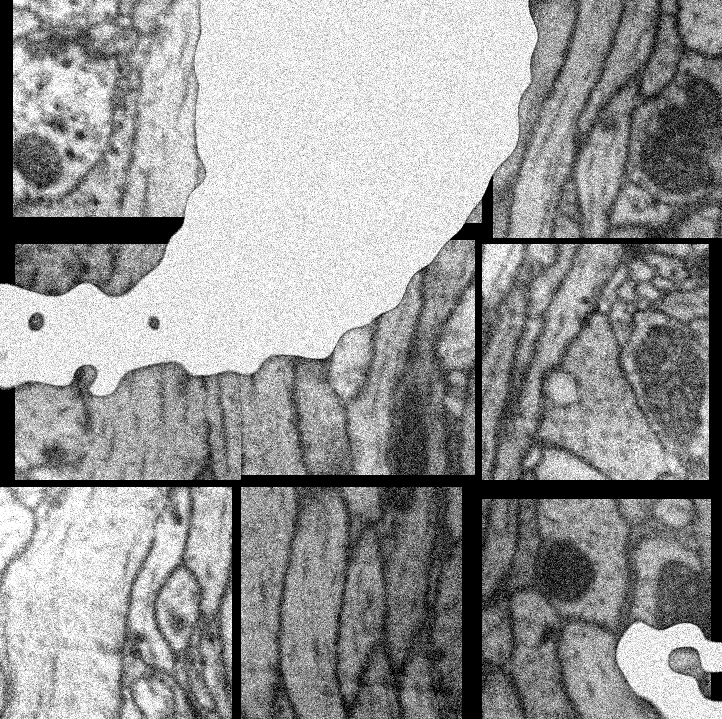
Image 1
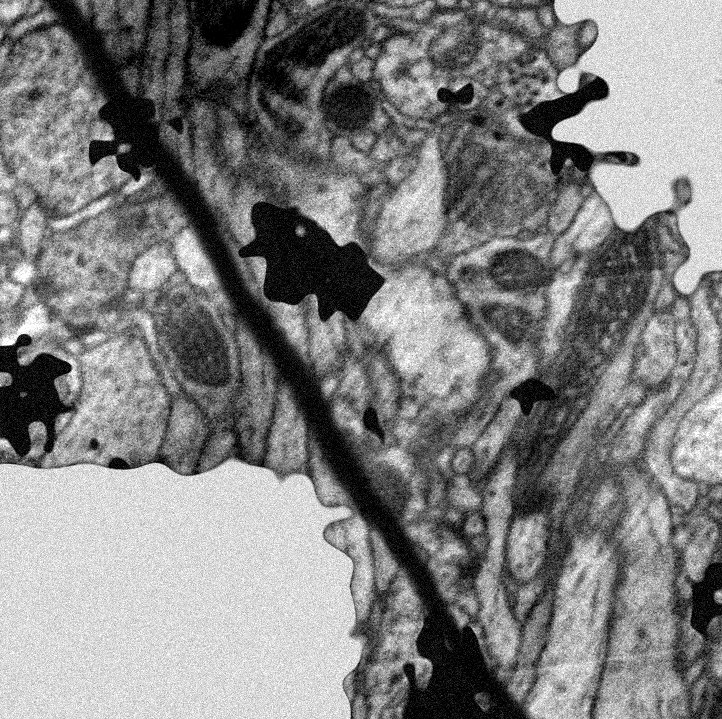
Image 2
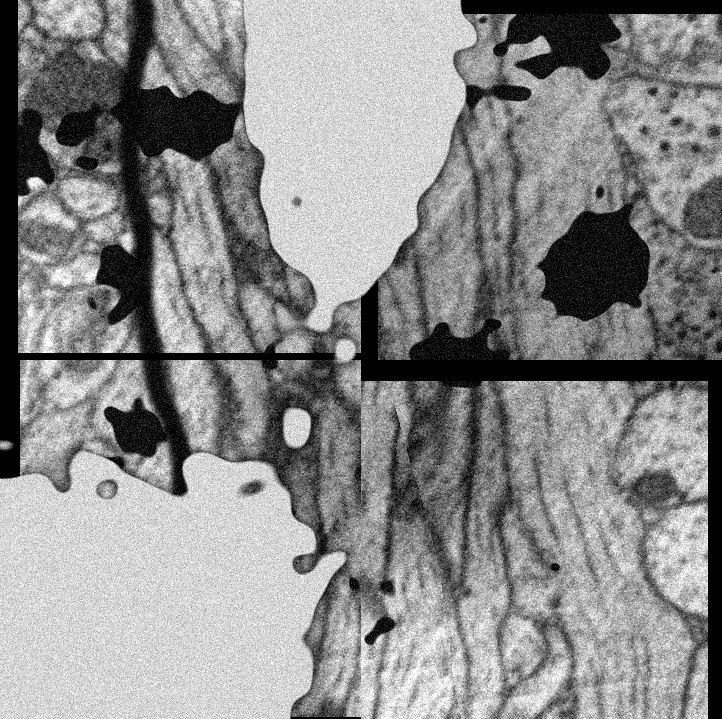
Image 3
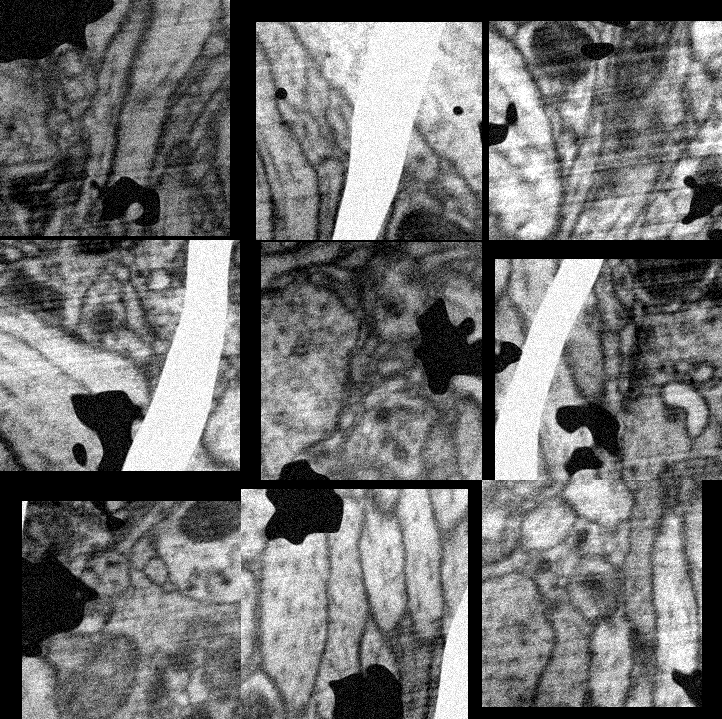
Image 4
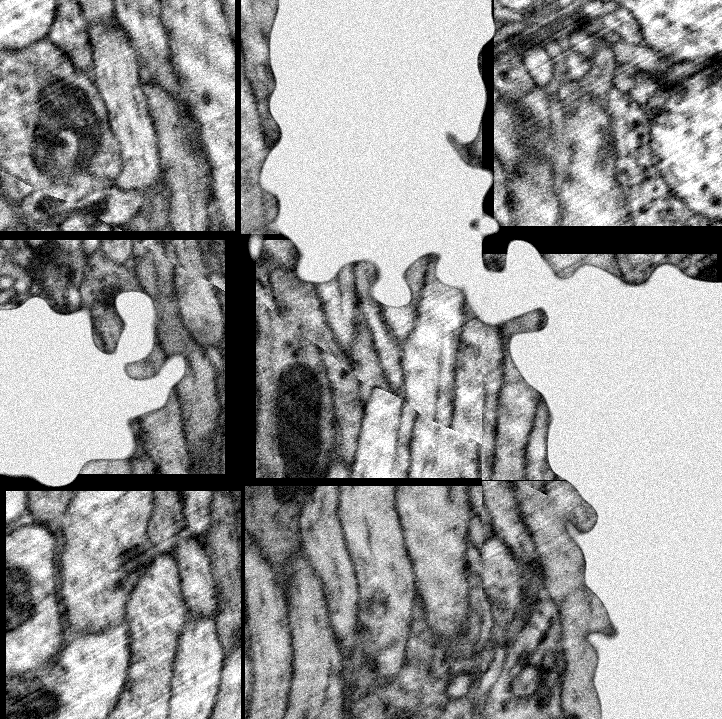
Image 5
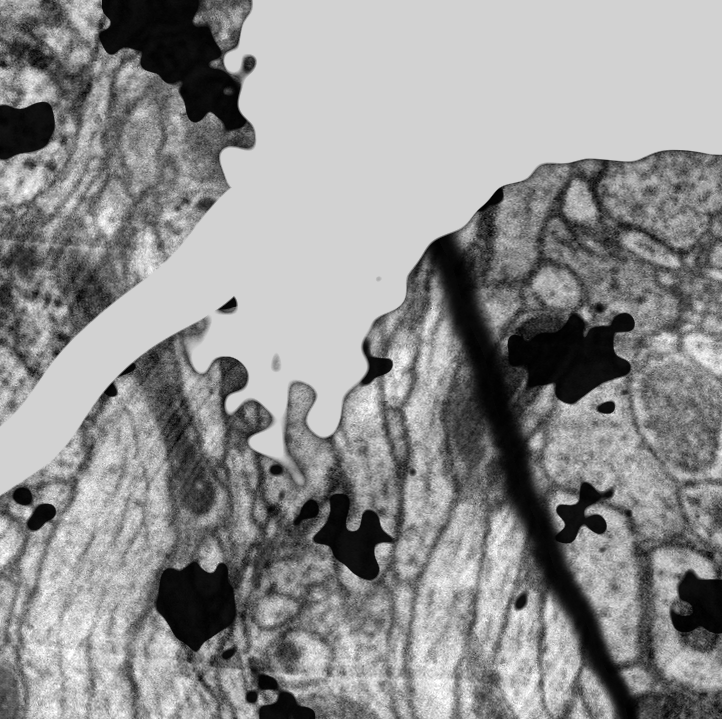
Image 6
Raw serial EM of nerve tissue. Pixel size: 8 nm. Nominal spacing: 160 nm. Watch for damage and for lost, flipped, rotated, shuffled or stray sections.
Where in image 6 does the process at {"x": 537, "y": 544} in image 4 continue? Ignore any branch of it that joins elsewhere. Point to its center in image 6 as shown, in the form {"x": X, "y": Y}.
{"x": 555, "y": 285}

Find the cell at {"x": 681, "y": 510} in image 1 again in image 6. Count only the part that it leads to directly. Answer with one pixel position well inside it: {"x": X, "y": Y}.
{"x": 719, "y": 512}

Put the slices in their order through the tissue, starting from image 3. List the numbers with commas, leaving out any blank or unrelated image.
3, 1, 5, 6, 2, 4

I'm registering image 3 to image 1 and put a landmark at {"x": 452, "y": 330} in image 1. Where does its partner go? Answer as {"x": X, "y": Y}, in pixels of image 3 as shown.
{"x": 257, "y": 309}

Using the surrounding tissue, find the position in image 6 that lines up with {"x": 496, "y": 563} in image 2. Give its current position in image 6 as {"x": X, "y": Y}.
{"x": 227, "y": 556}

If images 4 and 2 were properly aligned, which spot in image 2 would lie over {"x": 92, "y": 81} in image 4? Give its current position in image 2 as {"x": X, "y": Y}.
{"x": 536, "y": 568}

